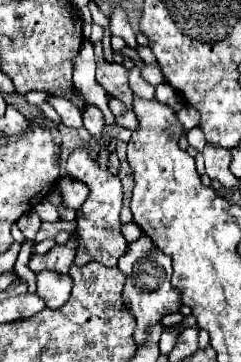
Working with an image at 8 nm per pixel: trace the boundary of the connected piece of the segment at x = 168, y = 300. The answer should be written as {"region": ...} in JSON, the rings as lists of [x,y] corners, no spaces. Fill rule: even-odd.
{"region":[[[142,236],[138,242],[132,242],[128,246],[128,252],[120,258],[118,268],[126,274],[126,284],[124,284],[122,296],[124,296],[126,306],[130,308],[130,312],[136,318],[134,344],[138,346],[138,344],[146,342],[148,326],[160,324],[164,316],[180,310],[180,306],[182,306],[180,292],[174,290],[174,286],[170,284],[170,278],[172,278],[170,256],[166,256],[162,250],[158,250],[148,236]]]}

